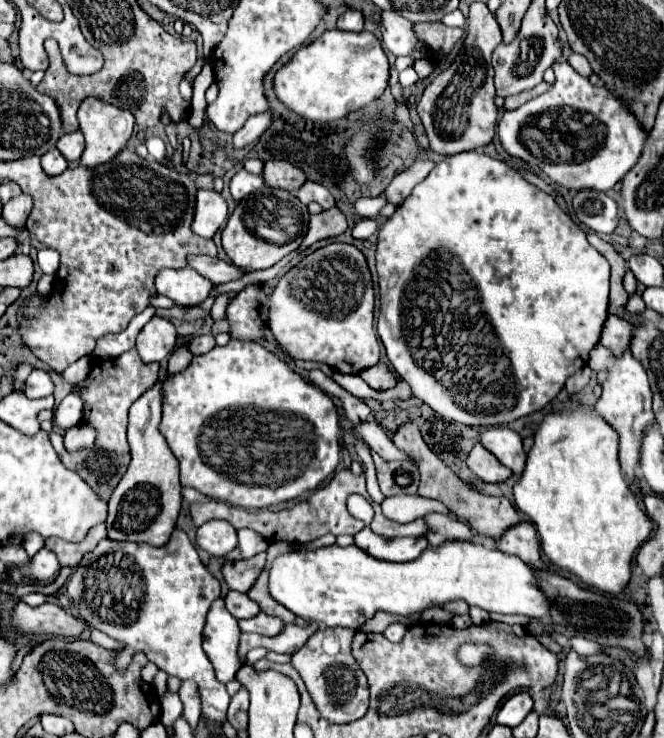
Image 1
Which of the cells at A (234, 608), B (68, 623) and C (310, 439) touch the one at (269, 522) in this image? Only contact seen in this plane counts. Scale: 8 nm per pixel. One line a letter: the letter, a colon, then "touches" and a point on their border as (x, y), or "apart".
A: apart
B: apart
C: touches (242, 507)

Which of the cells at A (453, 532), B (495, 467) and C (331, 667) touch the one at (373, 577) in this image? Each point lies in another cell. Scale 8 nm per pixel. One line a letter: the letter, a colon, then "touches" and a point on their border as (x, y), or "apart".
A: touches (453, 540)
B: apart
C: touches (339, 626)

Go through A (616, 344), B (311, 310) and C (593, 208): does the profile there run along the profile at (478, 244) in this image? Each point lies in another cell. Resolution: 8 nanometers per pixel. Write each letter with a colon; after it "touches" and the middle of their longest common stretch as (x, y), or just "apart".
A: touches (602, 328)
B: touches (376, 331)
C: touches (578, 222)

